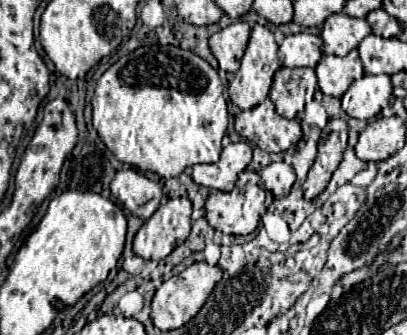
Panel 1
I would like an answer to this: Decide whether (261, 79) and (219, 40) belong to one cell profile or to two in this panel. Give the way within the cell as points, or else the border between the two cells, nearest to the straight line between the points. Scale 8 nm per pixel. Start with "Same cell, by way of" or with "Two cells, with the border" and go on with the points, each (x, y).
Two cells, with the border (232, 76), (234, 74), (237, 74), (237, 71), (239, 71), (241, 59), (245, 54), (249, 42), (252, 26)

